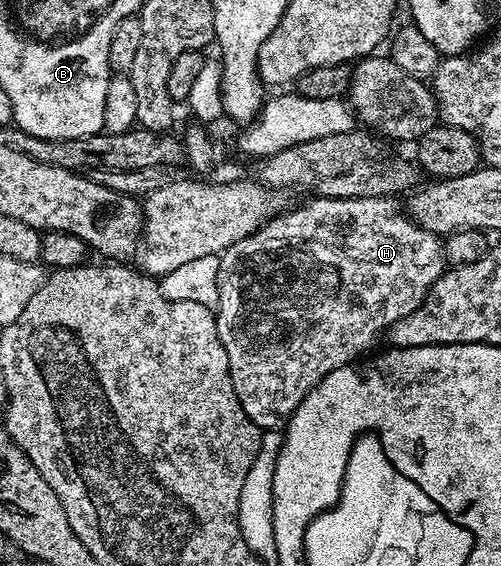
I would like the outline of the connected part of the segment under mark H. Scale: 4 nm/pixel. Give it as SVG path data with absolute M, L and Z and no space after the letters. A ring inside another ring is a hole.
M392 196L306 200L304 204L313 215L313 223L317 219L319 225L313 235L307 235L311 241L303 245L305 257L297 257L297 249L285 253L289 263L287 273L281 273L281 257L279 269L263 269L269 265L257 263L251 255L245 255L263 249L261 241L271 237L271 227L264 224L225 250L227 259L221 259L221 284L215 306L217 330L223 351L227 351L235 395L243 411L263 431L280 430L299 403L303 403L305 396L326 375L356 362L362 356L360 353L384 329L385 332L392 330L396 321L414 313L424 303L435 282L445 274L447 262L442 238L418 224L393 201L396 200Z

